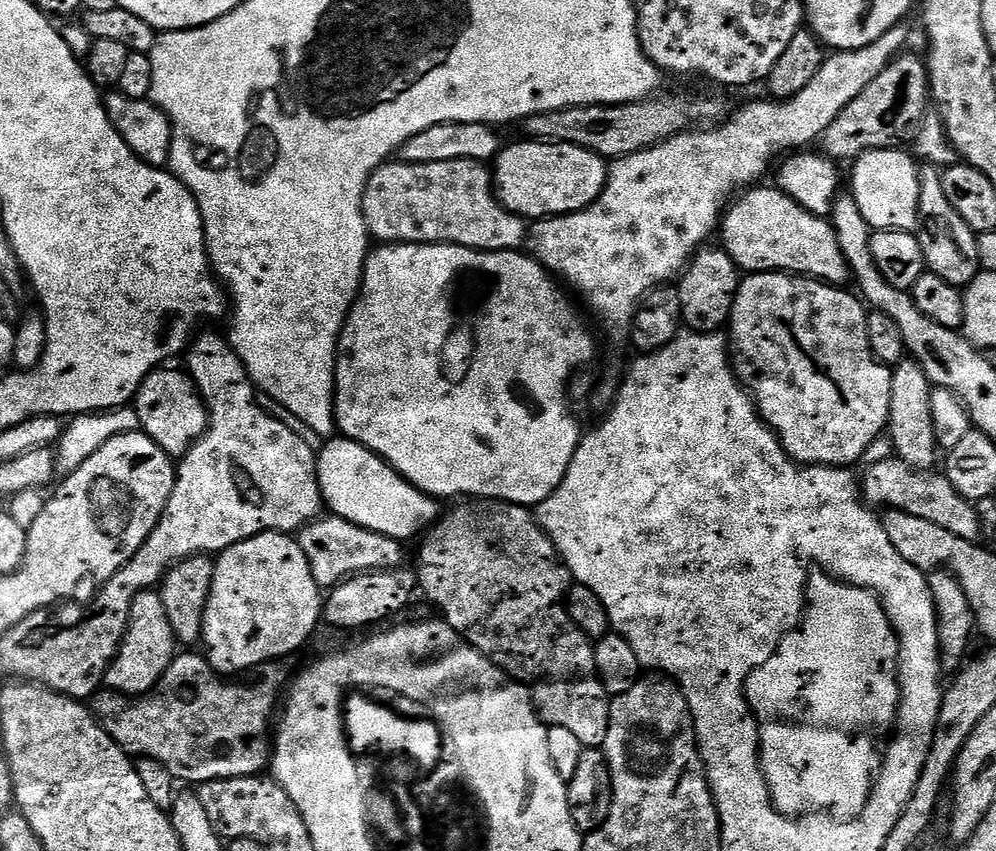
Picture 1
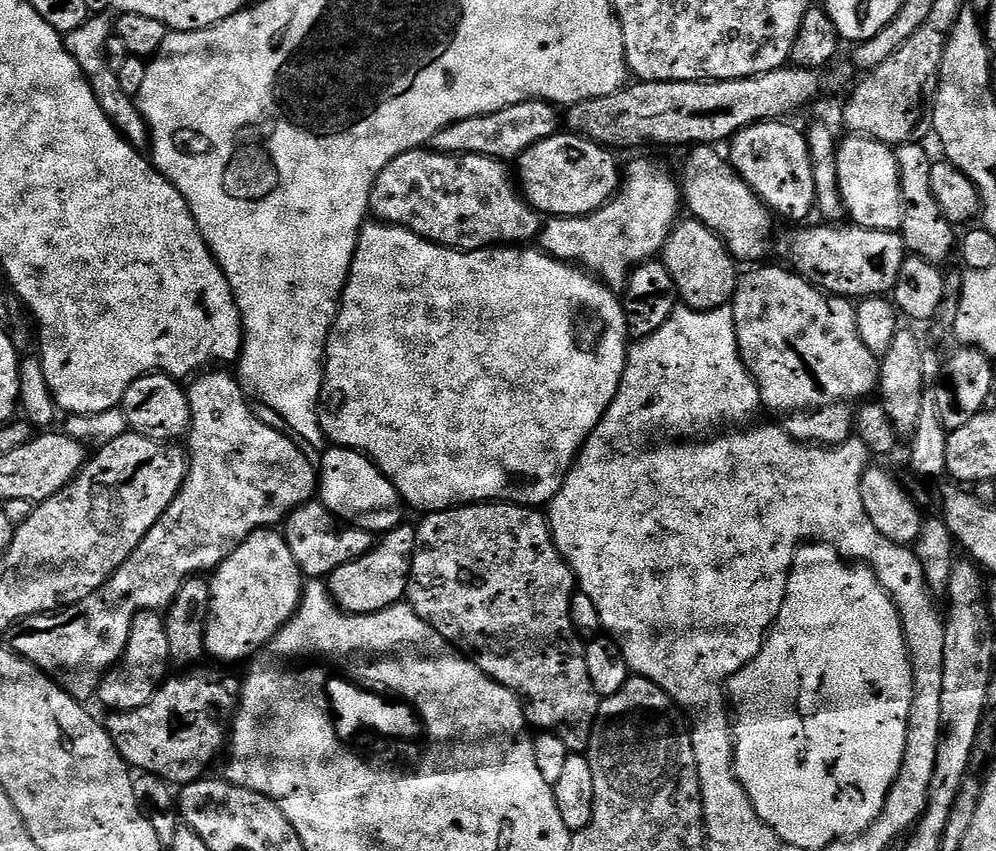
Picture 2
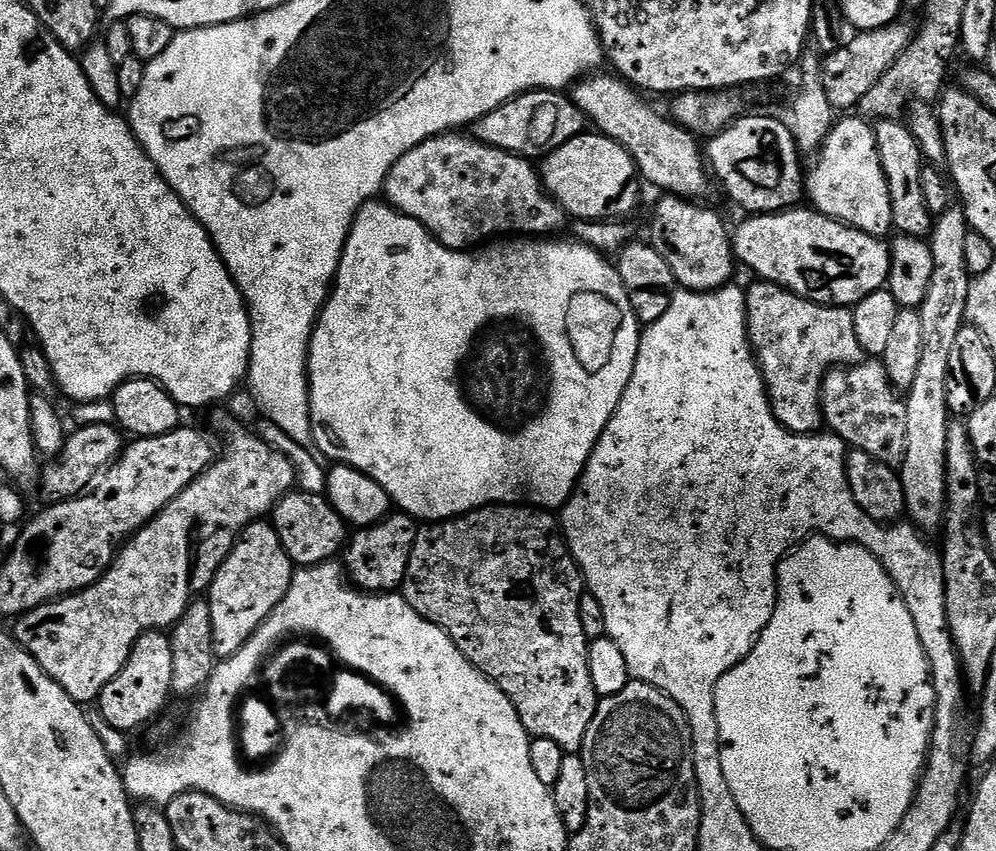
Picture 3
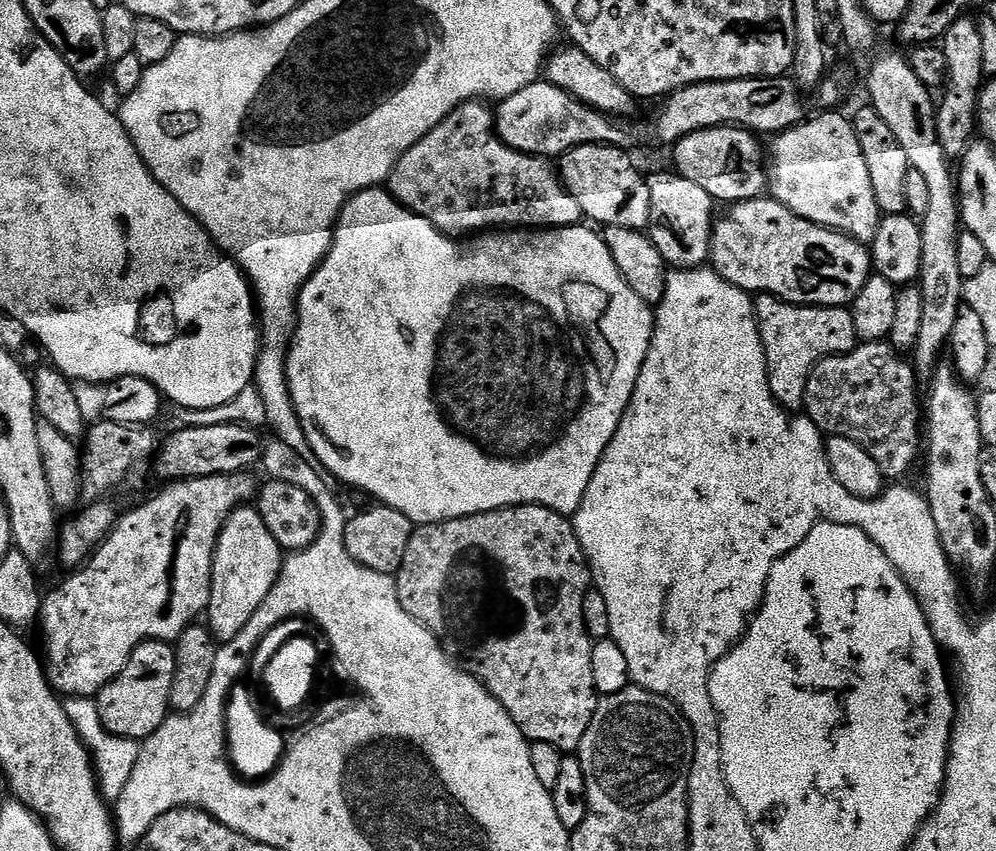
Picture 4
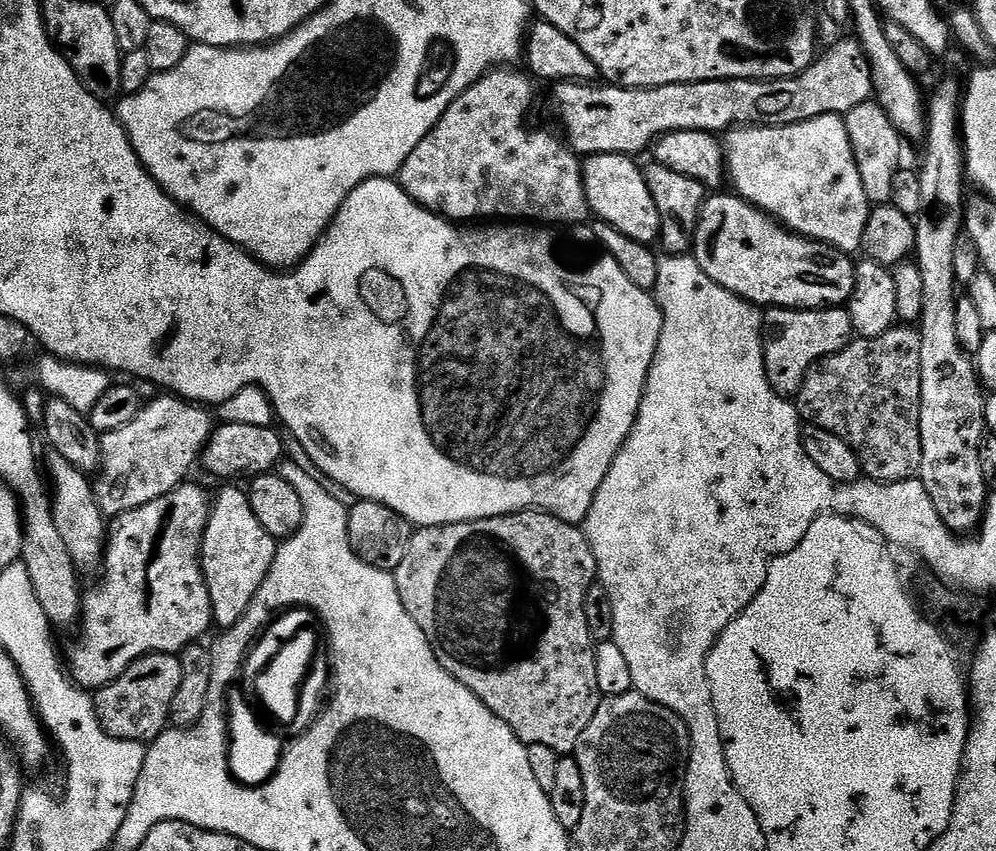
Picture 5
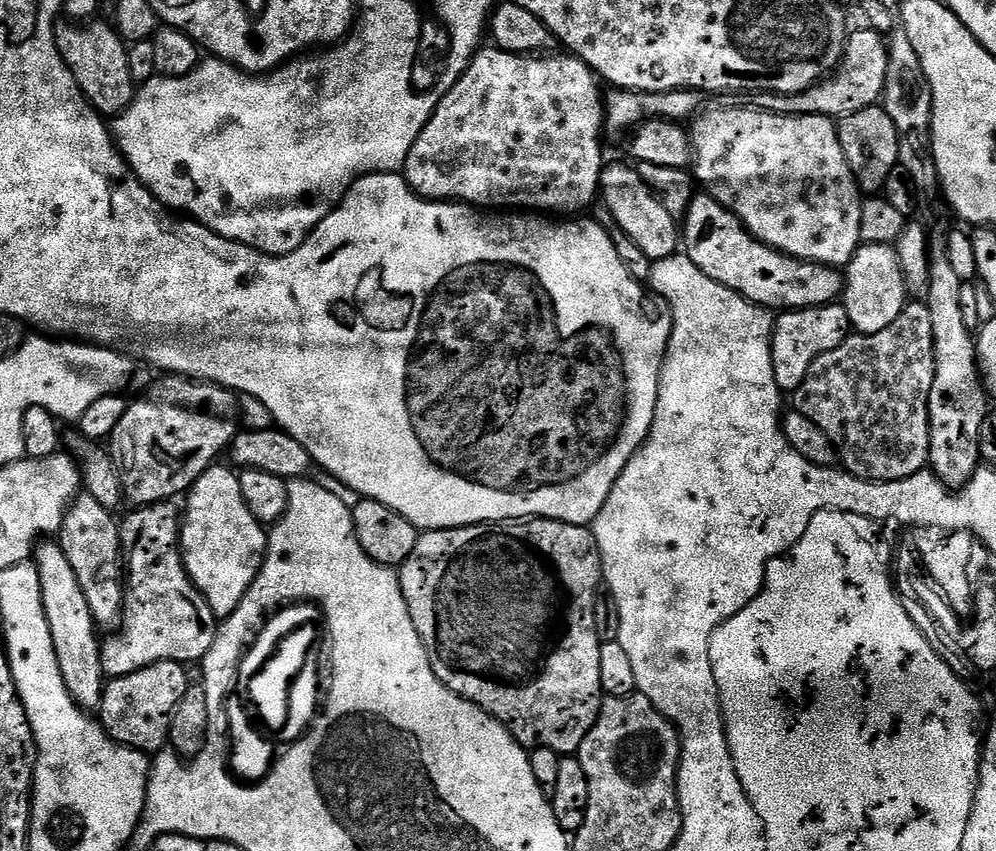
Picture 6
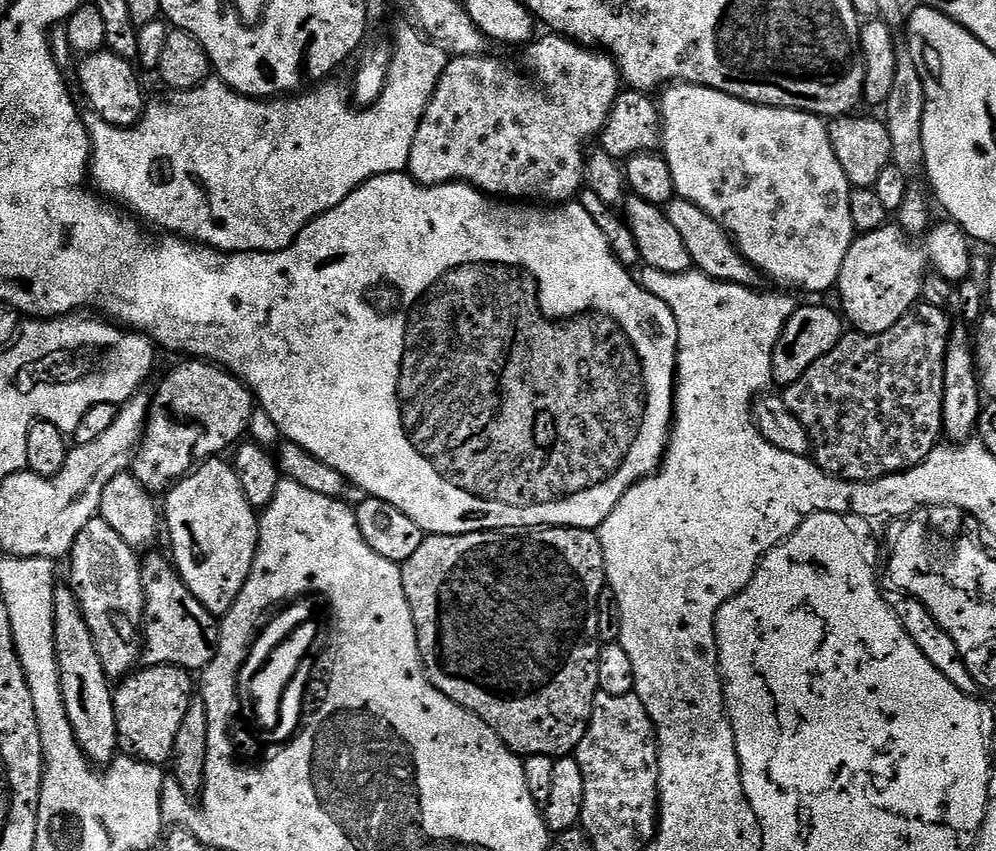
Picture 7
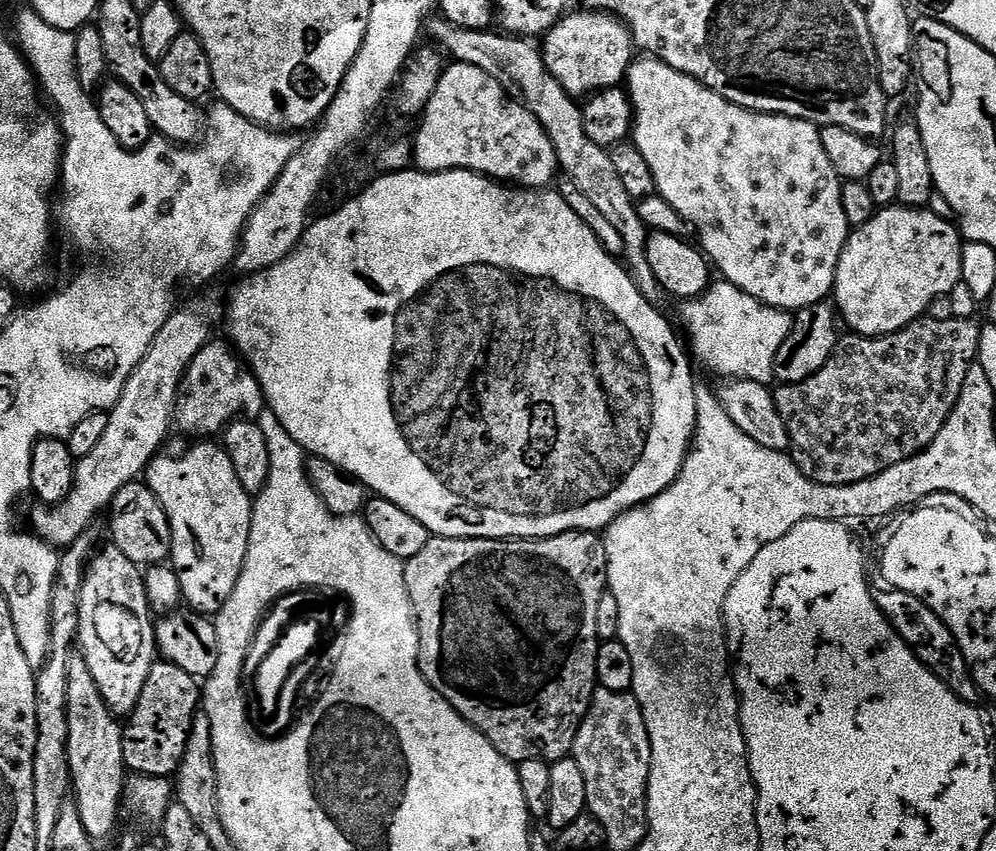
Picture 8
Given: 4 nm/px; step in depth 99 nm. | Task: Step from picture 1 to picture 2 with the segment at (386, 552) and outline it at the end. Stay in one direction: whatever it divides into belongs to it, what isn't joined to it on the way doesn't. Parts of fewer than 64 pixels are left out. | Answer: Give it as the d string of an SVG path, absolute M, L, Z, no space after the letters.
M319 502L303 504L289 514L282 535L290 546L290 554L294 554L301 572L308 578L326 578L338 570L338 566L346 566L346 562L362 558L374 547L373 533L341 522L325 504Z

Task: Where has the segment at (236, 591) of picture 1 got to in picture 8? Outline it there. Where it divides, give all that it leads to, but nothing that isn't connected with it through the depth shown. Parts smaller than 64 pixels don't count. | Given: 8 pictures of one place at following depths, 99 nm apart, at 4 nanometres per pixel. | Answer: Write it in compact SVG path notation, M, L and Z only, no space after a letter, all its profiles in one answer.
M196 442L181 456L157 455L146 469L146 483L165 508L172 527L171 567L176 569L183 603L191 611L215 617L226 606L250 542L253 497L242 490L230 454L216 442Z

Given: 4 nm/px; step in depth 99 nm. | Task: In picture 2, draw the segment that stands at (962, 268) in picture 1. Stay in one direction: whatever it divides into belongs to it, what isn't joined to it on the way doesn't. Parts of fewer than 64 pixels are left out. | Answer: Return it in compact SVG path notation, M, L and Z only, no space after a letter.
M923 143L902 144L895 149L902 190L902 226L899 233L904 239L905 249L911 255L920 256L931 264L944 266L951 258L952 251L958 248L958 232L948 221L946 214L942 214L942 206L938 206L938 200L934 198L934 190L930 187L934 156L924 147Z

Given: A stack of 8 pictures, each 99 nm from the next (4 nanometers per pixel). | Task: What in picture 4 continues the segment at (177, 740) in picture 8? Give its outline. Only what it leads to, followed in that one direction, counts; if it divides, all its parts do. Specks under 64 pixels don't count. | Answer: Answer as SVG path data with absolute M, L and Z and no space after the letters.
M144 640L130 654L126 666L94 699L98 718L110 734L143 742L170 714L170 686L174 686L176 649L166 640Z

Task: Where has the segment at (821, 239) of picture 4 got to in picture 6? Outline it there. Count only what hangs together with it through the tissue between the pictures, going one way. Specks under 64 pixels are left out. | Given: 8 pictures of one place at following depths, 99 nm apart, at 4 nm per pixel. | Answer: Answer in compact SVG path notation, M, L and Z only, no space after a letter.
M707 194L697 195L682 217L682 248L690 262L694 262L694 266L698 266L702 274L706 274L706 278L714 278L714 282L718 282L722 288L734 290L750 303L761 304L769 310L820 308L824 304L839 301L844 290L844 278L837 269L829 268L826 264L811 264L808 260L787 256L777 248L771 248L760 240L755 240L730 209L722 207L714 197Z

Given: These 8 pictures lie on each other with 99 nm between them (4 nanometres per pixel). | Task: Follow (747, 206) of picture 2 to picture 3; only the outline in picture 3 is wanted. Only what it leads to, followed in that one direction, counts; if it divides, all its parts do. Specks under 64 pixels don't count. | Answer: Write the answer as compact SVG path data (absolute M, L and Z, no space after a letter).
M592 74L589 75L587 78L581 78L577 80L575 84L571 85L570 88L570 95L572 101L576 103L576 105L578 105L580 111L584 113L585 117L587 117L587 119L591 121L591 123L592 120L594 123L596 123L595 131L599 133L599 135L601 136L609 136L611 140L613 140L614 142L618 142L618 146L622 146L630 154L630 158L632 159L632 161L636 163L637 173L639 173L639 175L643 177L643 179L647 181L647 183L649 180L649 182L652 185L660 188L659 191L662 191L663 193L669 195L680 196L684 199L695 199L695 200L703 199L704 195L706 195L709 192L710 186L712 187L712 180L710 177L709 169L706 167L706 156L705 153L702 151L701 141L697 139L697 137L693 136L692 133L688 132L684 128L681 128L680 125L677 124L675 120L669 118L667 115L664 115L665 117L659 116L659 114L656 113L655 110L652 109L651 106L648 105L646 101L643 100L643 98L645 99L645 97L641 95L641 93L637 91L637 89L633 87L633 85L629 84L627 80L621 78L619 75L616 74L611 74L612 76L596 76L596 75L600 74Z

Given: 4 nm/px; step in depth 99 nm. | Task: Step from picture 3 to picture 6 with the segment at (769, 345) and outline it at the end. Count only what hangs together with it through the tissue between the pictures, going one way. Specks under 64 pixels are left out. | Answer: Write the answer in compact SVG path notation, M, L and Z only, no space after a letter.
M840 302L824 304L820 308L797 308L777 315L772 330L772 361L774 378L781 393L791 394L798 386L802 386L810 366L814 366L816 359L842 346L842 342L852 331L850 318Z

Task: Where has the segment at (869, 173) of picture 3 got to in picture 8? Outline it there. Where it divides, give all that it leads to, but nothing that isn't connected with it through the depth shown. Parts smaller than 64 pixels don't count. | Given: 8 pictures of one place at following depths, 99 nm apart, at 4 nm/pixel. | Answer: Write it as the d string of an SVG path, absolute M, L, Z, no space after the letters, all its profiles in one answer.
M640 58L628 69L626 91L632 99L634 117L634 143L642 150L642 158L650 165L650 174L654 174L654 182L658 195L683 218L685 225L690 226L700 235L699 247L714 265L715 271L725 276L727 283L733 288L750 294L750 298L758 298L771 308L781 308L793 314L802 308L815 304L823 304L833 295L836 286L838 258L846 246L850 235L850 226L846 222L846 210L842 210L842 181L822 147L820 128L809 120L799 120L789 116L775 116L769 112L752 112L749 108L738 106L734 102L724 100L705 84L699 84L694 78L666 66L660 60Z

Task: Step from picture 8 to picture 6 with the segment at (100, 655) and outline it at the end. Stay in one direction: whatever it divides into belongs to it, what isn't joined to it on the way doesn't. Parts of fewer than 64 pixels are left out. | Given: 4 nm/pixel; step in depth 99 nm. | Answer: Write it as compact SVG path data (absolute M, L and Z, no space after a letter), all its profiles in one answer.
M81 494L68 505L68 512L58 533L58 543L74 566L74 574L82 585L82 594L90 606L90 614L101 629L112 630L124 615L126 565L122 559L120 524L106 506L87 494Z

